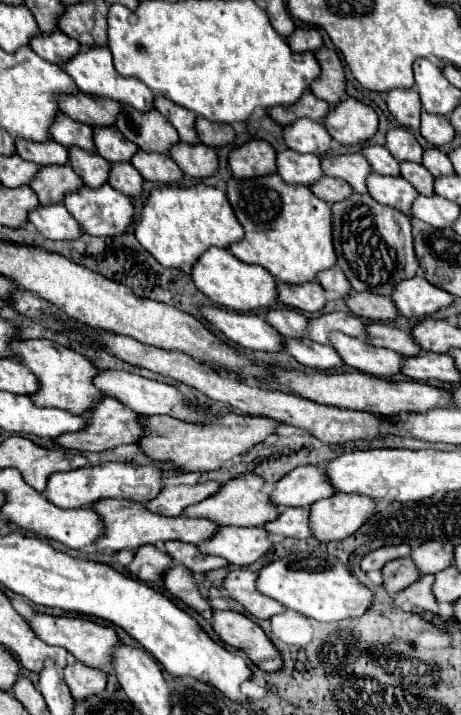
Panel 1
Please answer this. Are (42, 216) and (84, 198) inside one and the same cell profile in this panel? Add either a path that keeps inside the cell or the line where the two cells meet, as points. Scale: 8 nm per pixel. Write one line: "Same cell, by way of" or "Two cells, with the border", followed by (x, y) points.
Two cells, with the border (64, 204), (67, 211), (77, 220), (84, 233)

